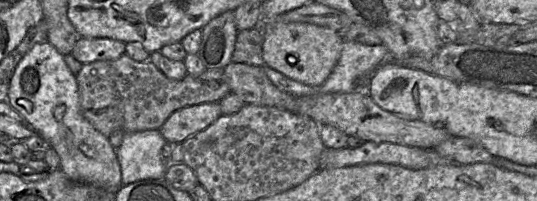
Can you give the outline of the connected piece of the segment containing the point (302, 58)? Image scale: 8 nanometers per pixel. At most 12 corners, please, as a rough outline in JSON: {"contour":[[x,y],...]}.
{"contour":[[260,22],[266,65],[322,85],[342,51],[339,32]]}

